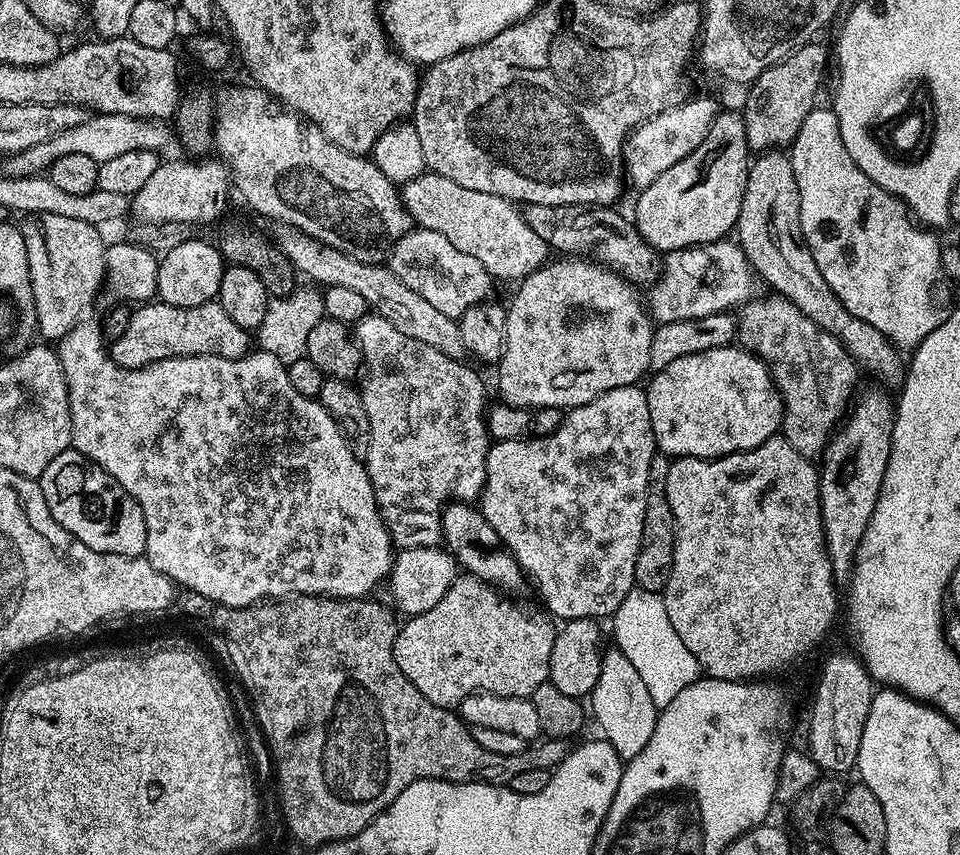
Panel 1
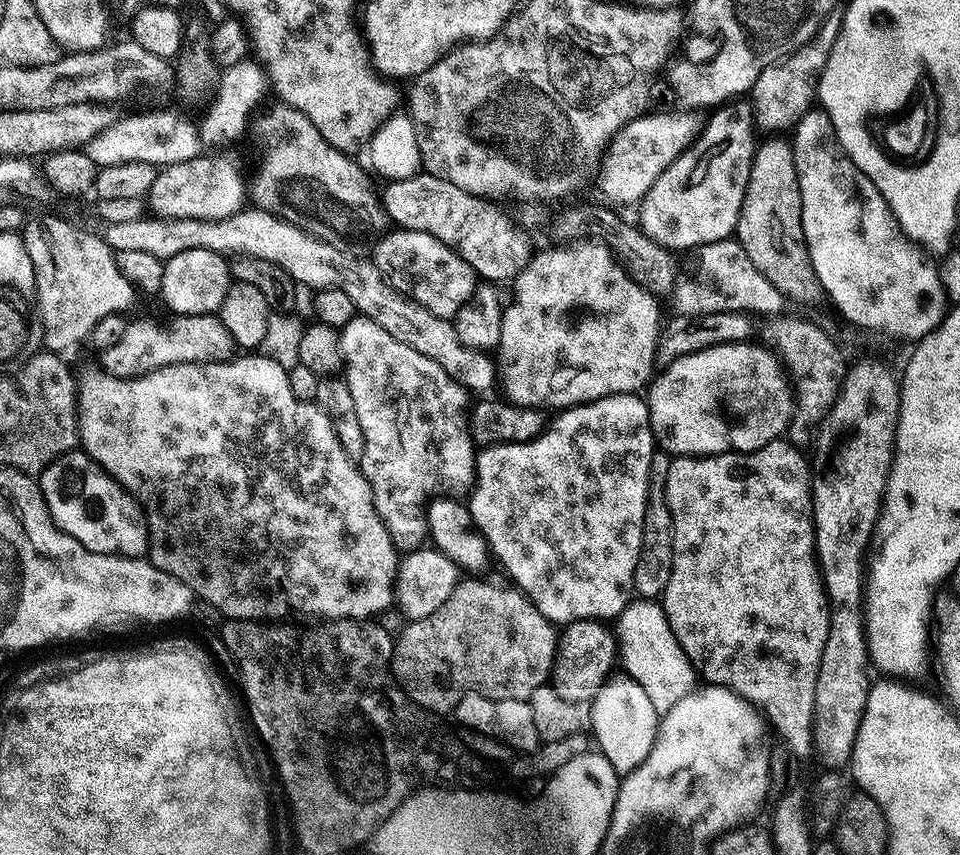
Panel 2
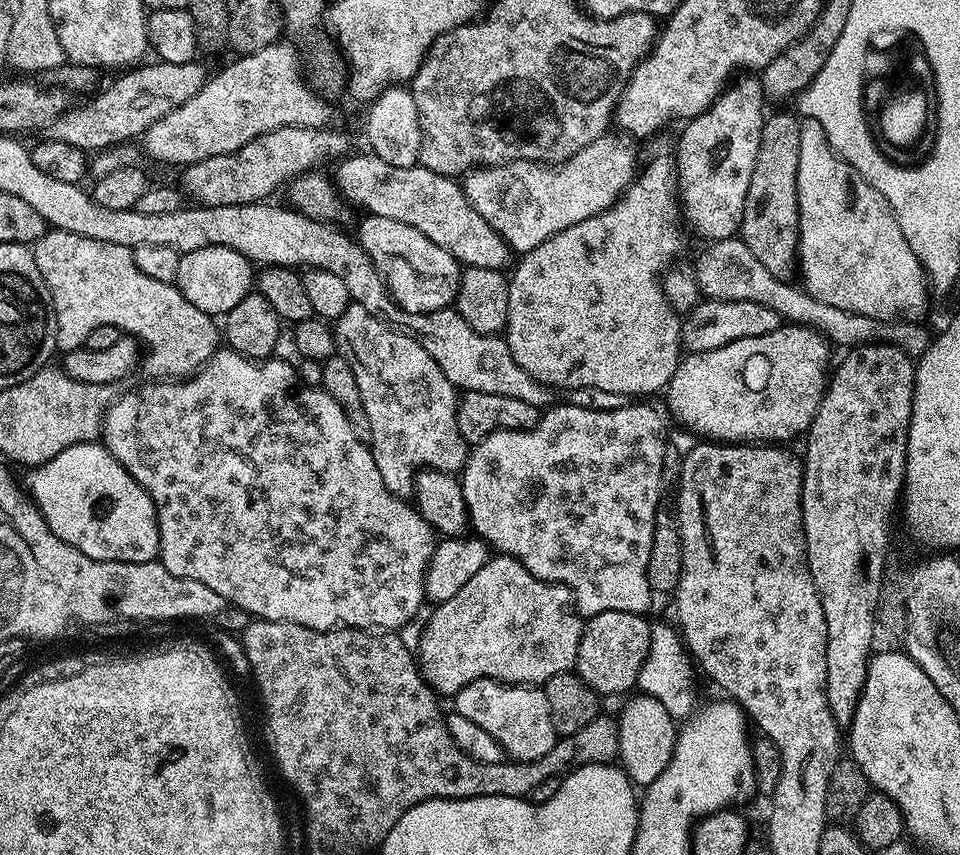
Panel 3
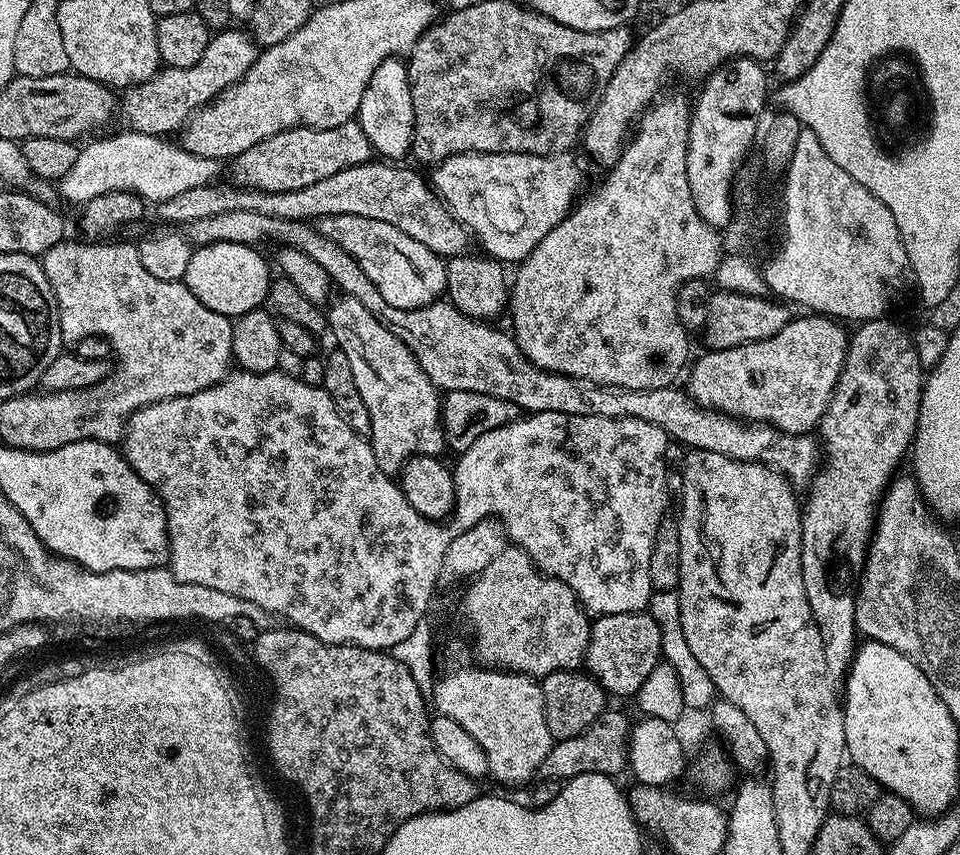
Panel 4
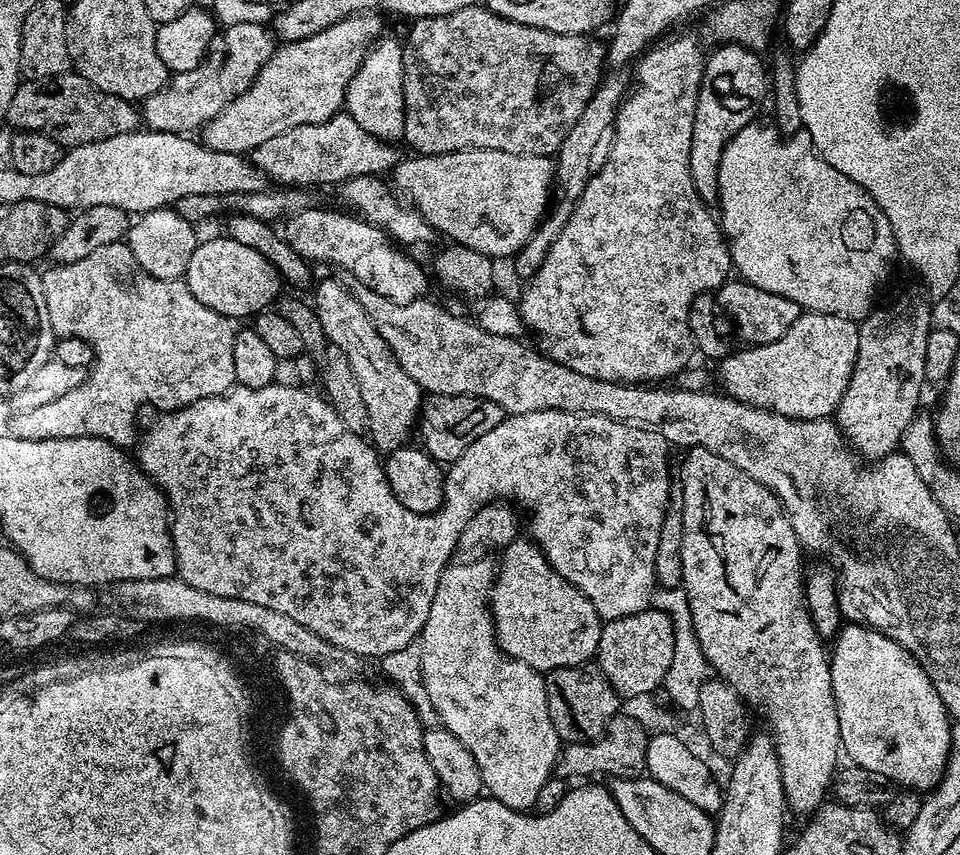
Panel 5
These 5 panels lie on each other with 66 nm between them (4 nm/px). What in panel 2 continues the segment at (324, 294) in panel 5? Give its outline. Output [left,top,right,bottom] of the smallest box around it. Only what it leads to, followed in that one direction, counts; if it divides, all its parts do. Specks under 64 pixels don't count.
[339,314,478,548]

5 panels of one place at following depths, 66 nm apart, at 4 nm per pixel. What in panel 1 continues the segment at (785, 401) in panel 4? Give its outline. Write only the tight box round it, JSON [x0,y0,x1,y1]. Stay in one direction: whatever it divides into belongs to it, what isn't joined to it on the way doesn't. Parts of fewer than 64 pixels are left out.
[646,346,784,460]

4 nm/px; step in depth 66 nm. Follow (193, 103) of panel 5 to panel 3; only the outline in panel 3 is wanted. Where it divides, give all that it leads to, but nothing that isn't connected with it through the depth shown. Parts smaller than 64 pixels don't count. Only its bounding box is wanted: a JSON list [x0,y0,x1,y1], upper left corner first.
[46,60,210,154]

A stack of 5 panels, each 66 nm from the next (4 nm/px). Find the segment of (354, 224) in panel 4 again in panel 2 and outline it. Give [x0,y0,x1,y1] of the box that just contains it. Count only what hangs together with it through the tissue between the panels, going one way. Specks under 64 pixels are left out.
[374,228,478,317]

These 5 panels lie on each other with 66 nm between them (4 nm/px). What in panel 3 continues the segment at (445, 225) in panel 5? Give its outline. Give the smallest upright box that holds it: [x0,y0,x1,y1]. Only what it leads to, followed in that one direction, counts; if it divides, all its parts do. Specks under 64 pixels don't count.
[462,134,636,254]

